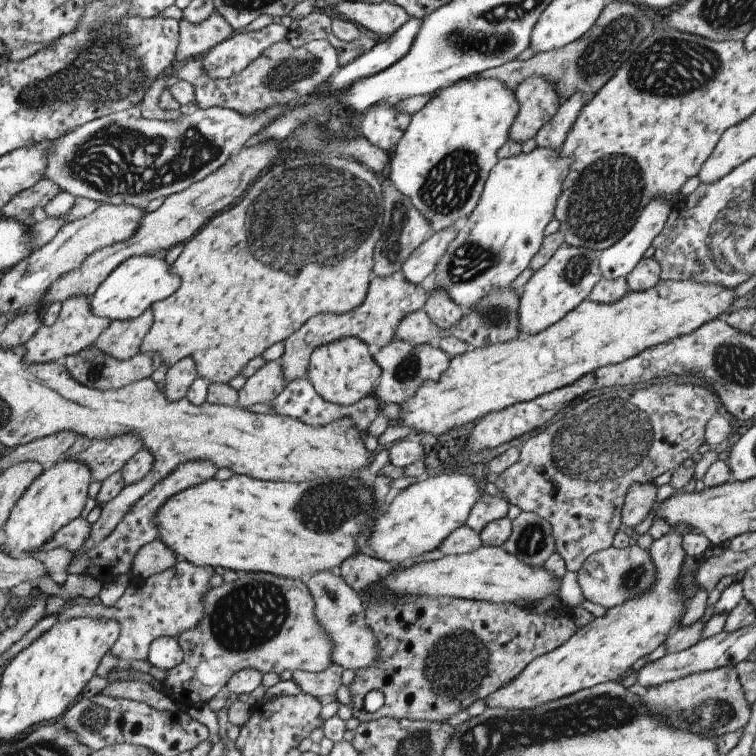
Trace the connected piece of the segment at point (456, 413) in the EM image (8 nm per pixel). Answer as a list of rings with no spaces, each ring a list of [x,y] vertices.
[[[661,279],[652,288],[645,291],[628,291],[620,300],[613,303],[597,303],[584,299],[574,310],[562,320],[545,328],[537,335],[520,334],[514,340],[496,343],[487,347],[471,349],[456,355],[449,362],[448,368],[438,381],[427,380],[418,392],[401,404],[402,414],[397,420],[389,420],[389,424],[398,424],[416,428],[412,436],[428,434],[438,436],[466,423],[474,424],[488,413],[493,413],[513,404],[529,401],[536,396],[548,394],[556,388],[576,382],[588,372],[594,372],[608,364],[618,364],[637,354],[658,346],[660,343],[689,335],[703,324],[718,319],[722,312],[730,310],[734,302],[735,290],[716,283],[701,283],[697,280],[673,281]]]

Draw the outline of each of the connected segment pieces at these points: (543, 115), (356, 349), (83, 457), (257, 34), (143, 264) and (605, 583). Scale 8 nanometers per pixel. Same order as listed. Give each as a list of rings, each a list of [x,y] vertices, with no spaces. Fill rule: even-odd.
[[[538,75],[525,78],[515,90],[519,111],[510,130],[510,139],[523,144],[556,114],[562,102],[555,86]]]
[[[344,337],[330,344],[315,348],[311,354],[310,367],[306,376],[316,392],[334,404],[351,405],[366,395],[374,393],[381,368],[370,355],[368,345],[356,337]]]
[[[120,435],[109,439],[92,439],[79,436],[63,454],[62,459],[72,459],[87,464],[93,480],[101,482],[122,467],[143,448],[138,435]]]
[[[278,20],[260,30],[238,32],[236,35],[227,38],[224,42],[217,44],[202,56],[203,72],[208,73],[215,79],[227,79],[235,76],[242,72],[244,68],[250,66],[251,62],[256,60],[256,57],[259,57],[270,45],[286,40],[286,35],[287,28]]]
[[[165,254],[140,255],[119,264],[92,295],[91,311],[112,321],[123,321],[140,316],[152,303],[168,298],[180,288],[180,278],[170,270]]]
[[[628,545],[623,549],[608,547],[595,552],[577,572],[577,580],[585,600],[607,609],[617,607],[633,596],[649,591],[649,588],[653,587],[654,579],[657,579],[657,573],[649,552],[637,545]]]

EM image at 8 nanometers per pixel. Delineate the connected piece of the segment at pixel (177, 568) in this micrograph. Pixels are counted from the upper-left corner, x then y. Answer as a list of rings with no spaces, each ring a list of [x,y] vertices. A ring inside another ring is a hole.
[[[180,558],[171,567],[146,580],[135,577],[113,606],[93,602],[72,605],[62,608],[58,621],[85,616],[116,619],[120,623],[121,633],[110,650],[112,654],[121,660],[122,665],[127,665],[131,660],[147,660],[149,646],[154,639],[164,636],[176,639],[181,632],[201,623],[203,596],[211,589],[209,580],[213,574],[214,568],[211,566],[197,567]]]

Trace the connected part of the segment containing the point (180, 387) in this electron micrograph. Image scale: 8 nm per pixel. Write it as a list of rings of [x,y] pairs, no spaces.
[[[186,357],[175,362],[165,374],[163,391],[166,398],[177,401],[187,396],[188,389],[199,377],[195,360]]]

